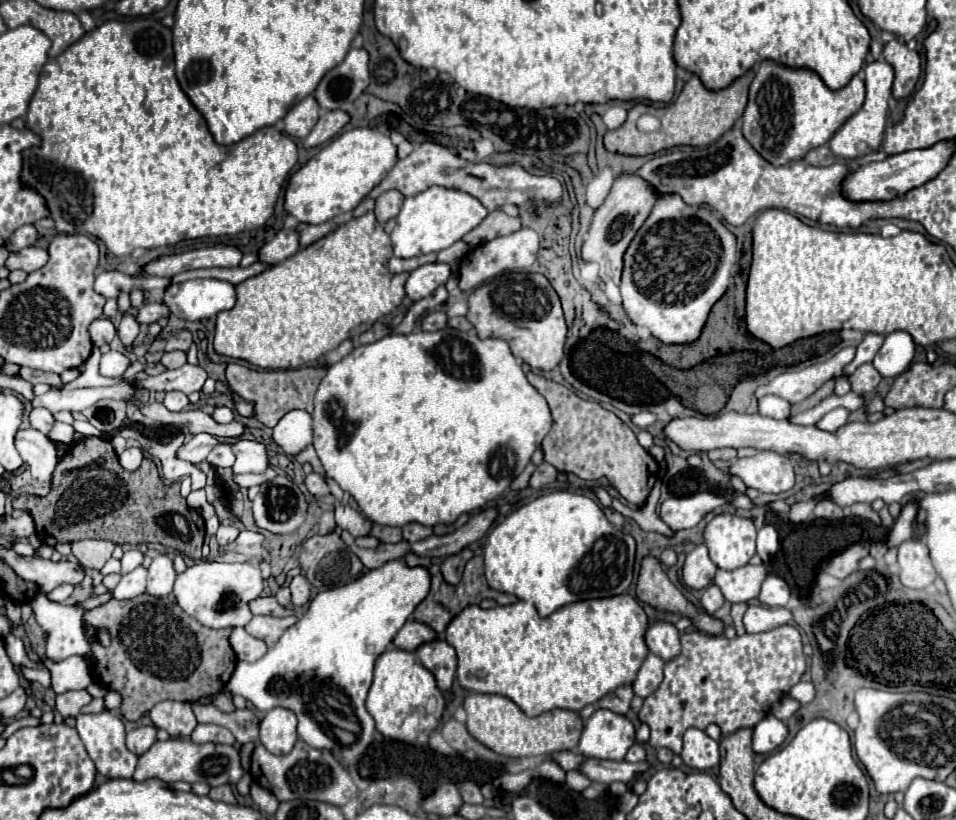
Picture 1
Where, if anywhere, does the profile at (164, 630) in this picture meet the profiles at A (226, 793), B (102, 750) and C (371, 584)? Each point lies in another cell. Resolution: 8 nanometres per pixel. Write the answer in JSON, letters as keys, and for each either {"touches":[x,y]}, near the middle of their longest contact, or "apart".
{"A":"apart","B":{"touches":[122,717]},"C":{"touches":[231,674]}}

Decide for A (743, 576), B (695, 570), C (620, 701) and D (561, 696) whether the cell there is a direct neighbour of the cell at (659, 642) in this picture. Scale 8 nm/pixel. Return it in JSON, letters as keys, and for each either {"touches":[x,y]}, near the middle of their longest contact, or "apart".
{"A":"apart","B":"apart","C":"apart","D":{"touches":[643,637]}}

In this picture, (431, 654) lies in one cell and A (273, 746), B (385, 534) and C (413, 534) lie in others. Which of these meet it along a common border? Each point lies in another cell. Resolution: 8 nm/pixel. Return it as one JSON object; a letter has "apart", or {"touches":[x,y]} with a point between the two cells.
{"A":"apart","B":"apart","C":"apart"}

